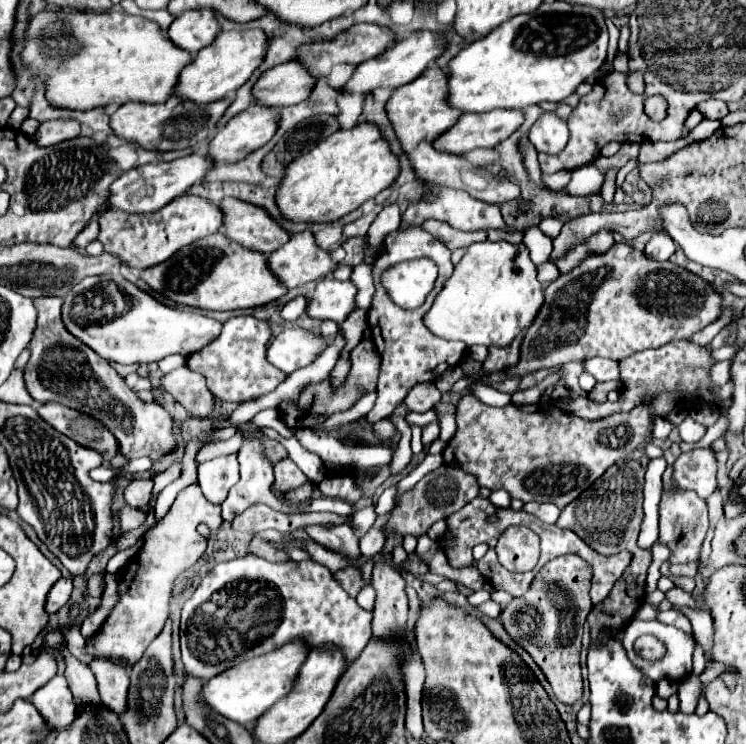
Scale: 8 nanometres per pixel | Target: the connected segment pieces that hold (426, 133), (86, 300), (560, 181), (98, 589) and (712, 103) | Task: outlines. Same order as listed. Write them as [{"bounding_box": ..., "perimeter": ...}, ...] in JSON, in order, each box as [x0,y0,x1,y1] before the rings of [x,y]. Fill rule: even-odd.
[{"bounding_box":[385,66,521,204],"perimeter":[[[429,66],[413,82],[399,86],[385,104],[385,112],[393,124],[397,140],[401,142],[401,150],[407,154],[415,176],[421,182],[425,182],[425,186],[429,188],[423,192],[421,198],[435,200],[435,196],[441,192],[441,188],[461,188],[461,190],[469,192],[473,198],[483,200],[487,204],[515,202],[521,196],[521,190],[508,176],[497,180],[495,174],[491,174],[489,170],[485,170],[481,166],[473,166],[459,156],[441,154],[431,148],[431,140],[437,134],[451,128],[451,124],[455,124],[461,116],[461,112],[455,112],[455,108],[447,108],[447,104],[443,104],[443,96],[447,96],[447,74],[437,66]]]},{"bounding_box":[63,274,221,364],"perimeter":[[[103,274],[89,276],[75,284],[63,302],[63,324],[65,328],[77,336],[83,344],[93,348],[101,358],[113,360],[119,364],[147,364],[159,362],[161,358],[183,352],[193,354],[205,348],[221,334],[221,324],[213,318],[207,318],[199,312],[181,312],[171,310],[157,300],[153,300],[147,292],[139,290],[131,282],[123,280],[119,274]],[[111,284],[125,298],[123,314],[117,312],[115,304],[111,304],[109,288]]]},{"bounding_box":[543,170,569,190],"perimeter":[[[563,170],[563,172],[557,172],[557,174],[543,174],[543,180],[545,180],[545,184],[547,184],[549,188],[559,190],[559,188],[567,186],[567,182],[569,182],[569,172]]]},{"bounding_box":[85,574,105,598],"perimeter":[[[95,574],[95,576],[91,576],[89,582],[87,582],[85,598],[89,598],[89,596],[99,598],[99,596],[103,594],[103,586],[105,586],[105,582],[103,582],[103,574]]]},{"bounding_box":[697,100,727,120],"perimeter":[[[705,100],[703,104],[697,106],[705,118],[711,118],[711,120],[721,120],[723,116],[727,116],[727,104],[723,100]]]}]

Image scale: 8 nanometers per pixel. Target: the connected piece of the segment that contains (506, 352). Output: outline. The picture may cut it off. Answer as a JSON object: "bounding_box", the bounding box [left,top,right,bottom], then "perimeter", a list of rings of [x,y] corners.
{"bounding_box":[483,336,523,374],"perimeter":[[[517,336],[507,348],[501,346],[489,346],[489,354],[483,362],[483,372],[491,374],[491,372],[499,372],[511,364],[515,364],[519,360],[519,344],[521,344],[523,336]]]}

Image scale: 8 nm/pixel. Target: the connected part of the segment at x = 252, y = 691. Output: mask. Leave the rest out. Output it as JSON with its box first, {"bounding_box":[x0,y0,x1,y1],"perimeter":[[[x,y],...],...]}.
{"bounding_box":[201,640,307,724],"perimeter":[[[301,640],[285,644],[279,650],[267,652],[267,654],[257,656],[247,662],[241,662],[225,672],[213,676],[211,680],[207,680],[203,684],[201,698],[211,710],[225,716],[227,720],[233,720],[237,724],[249,724],[249,722],[257,720],[271,704],[275,704],[279,698],[283,698],[291,690],[299,664],[303,664],[305,658],[307,658],[307,648],[303,648]]]}

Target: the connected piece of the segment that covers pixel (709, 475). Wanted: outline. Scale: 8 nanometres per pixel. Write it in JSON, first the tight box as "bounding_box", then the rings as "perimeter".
{"bounding_box":[673,448,717,498],"perimeter":[[[711,448],[681,454],[673,464],[673,482],[679,490],[693,490],[707,498],[717,488],[717,462]]]}

